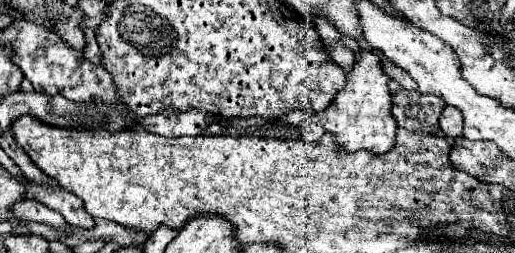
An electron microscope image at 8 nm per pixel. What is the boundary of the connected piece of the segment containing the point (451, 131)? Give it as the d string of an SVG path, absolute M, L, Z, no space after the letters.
M446 105L440 115L440 129L448 137L462 137L462 115L456 107Z

